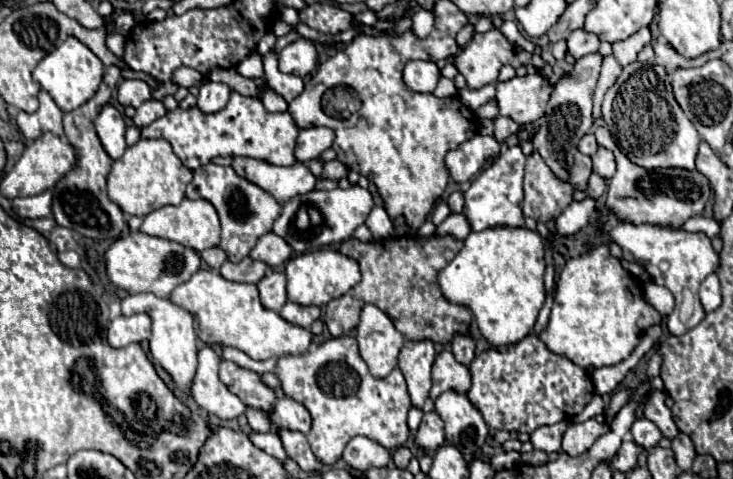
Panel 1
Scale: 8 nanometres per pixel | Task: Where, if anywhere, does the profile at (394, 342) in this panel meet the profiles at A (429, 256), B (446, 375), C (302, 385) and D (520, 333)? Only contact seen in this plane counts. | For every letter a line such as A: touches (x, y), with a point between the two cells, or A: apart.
A: touches (389, 317)
B: apart
C: touches (366, 363)
D: apart

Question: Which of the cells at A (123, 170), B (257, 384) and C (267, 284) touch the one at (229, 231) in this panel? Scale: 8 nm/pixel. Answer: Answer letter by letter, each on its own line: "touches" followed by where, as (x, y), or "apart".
A: touches (189, 182)
B: apart
C: apart

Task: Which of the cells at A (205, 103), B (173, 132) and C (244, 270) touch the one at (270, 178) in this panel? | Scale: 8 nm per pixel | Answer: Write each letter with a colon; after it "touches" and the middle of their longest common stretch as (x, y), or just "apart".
A: apart
B: touches (264, 161)
C: apart

